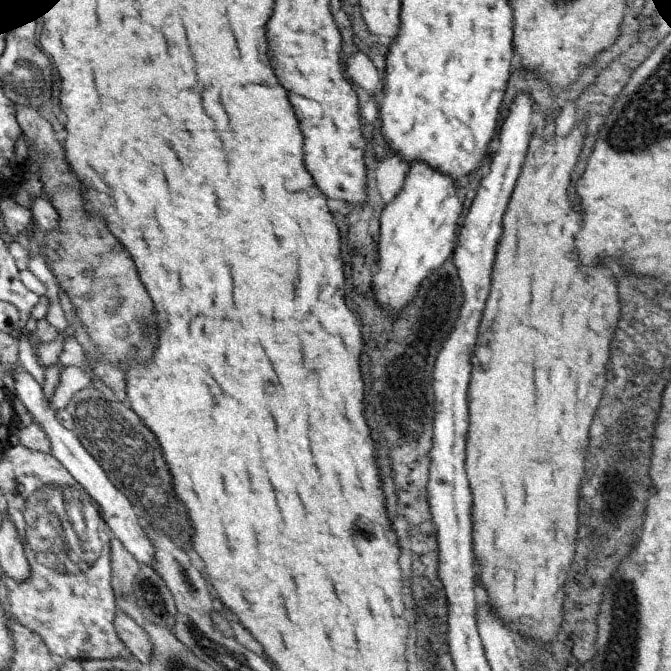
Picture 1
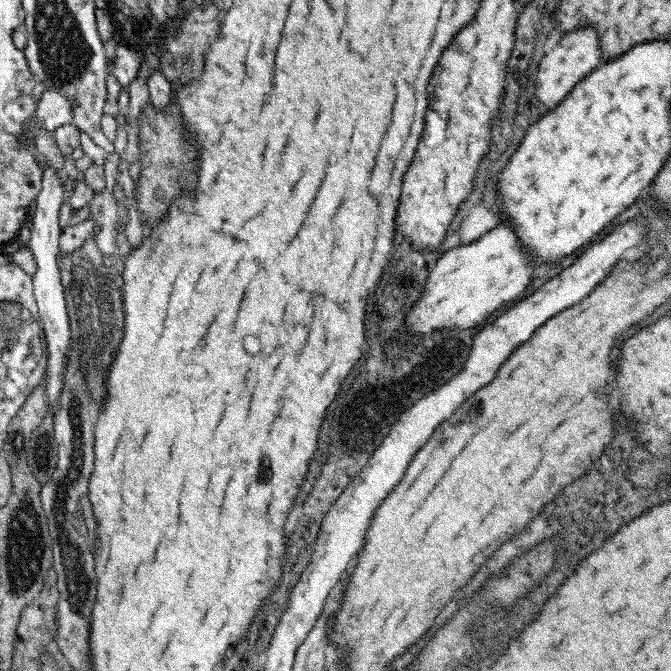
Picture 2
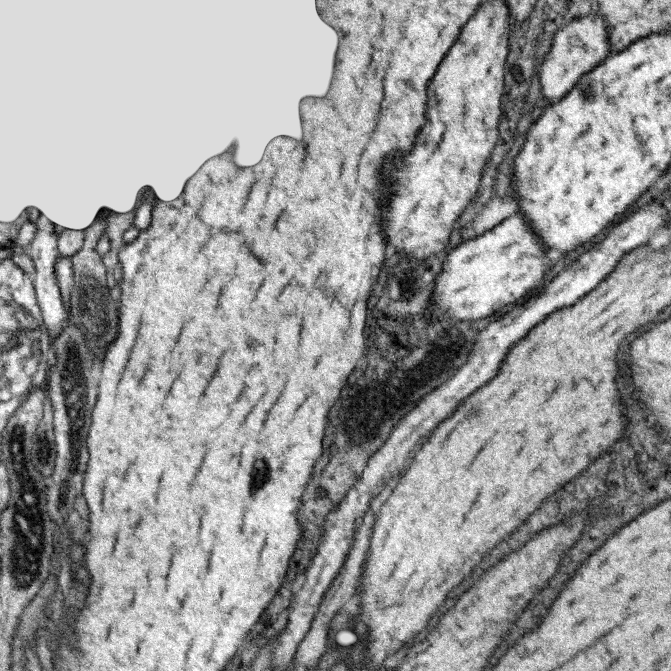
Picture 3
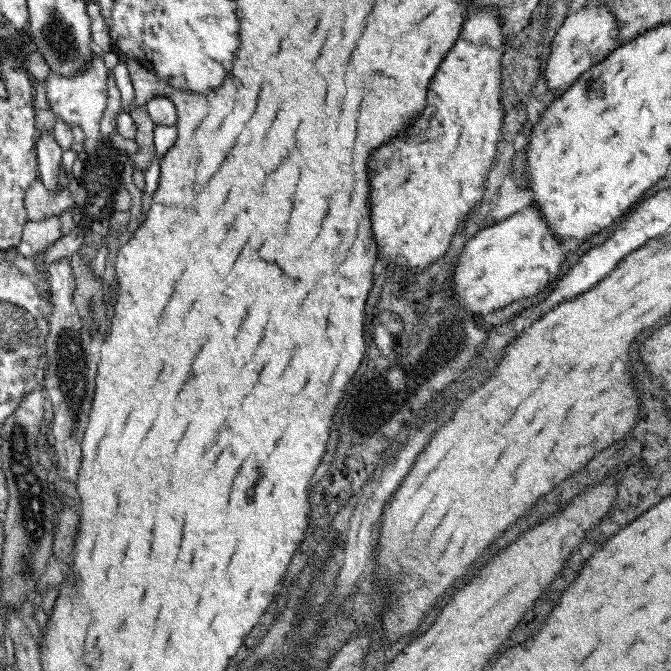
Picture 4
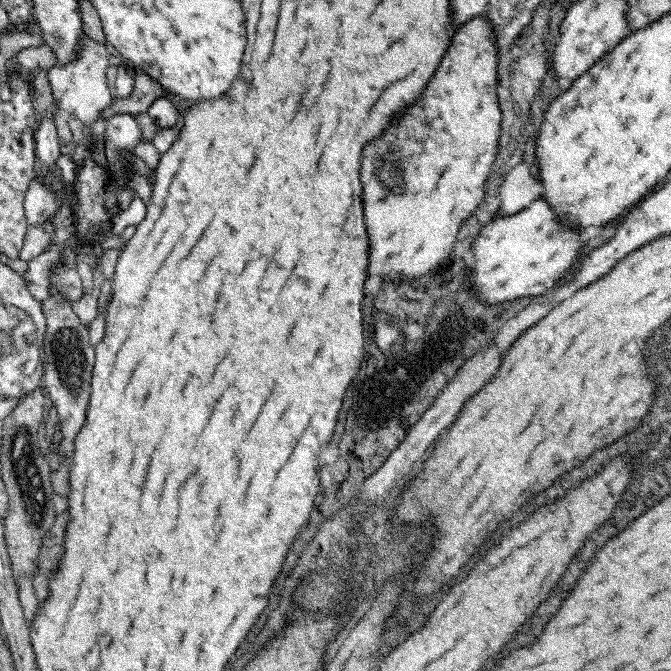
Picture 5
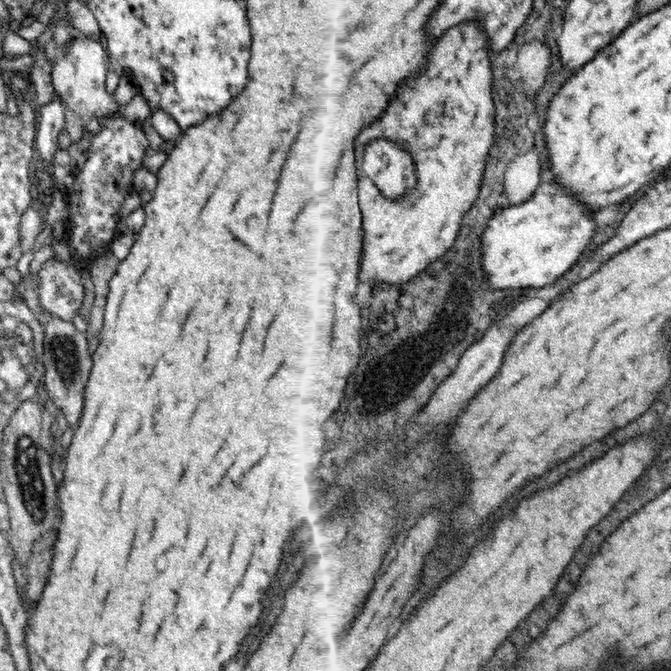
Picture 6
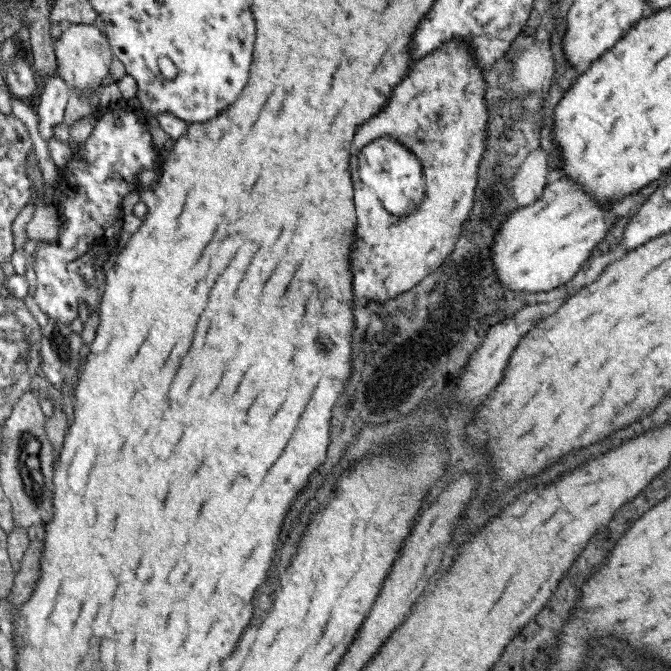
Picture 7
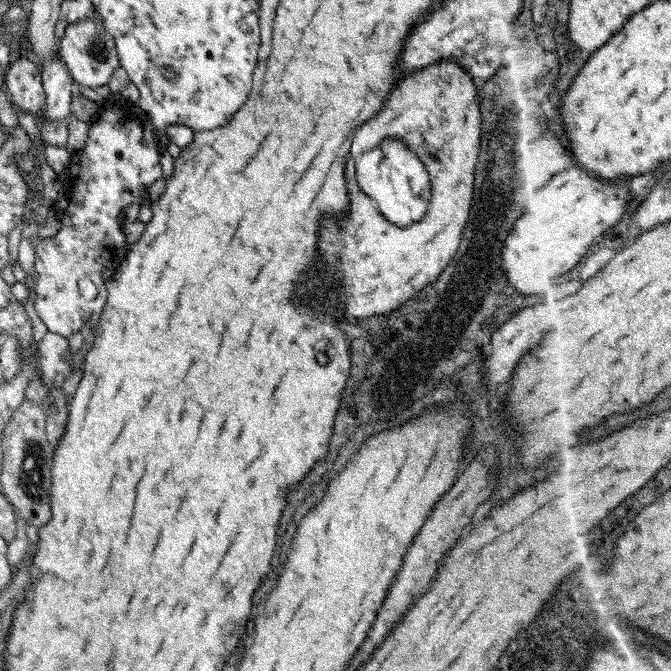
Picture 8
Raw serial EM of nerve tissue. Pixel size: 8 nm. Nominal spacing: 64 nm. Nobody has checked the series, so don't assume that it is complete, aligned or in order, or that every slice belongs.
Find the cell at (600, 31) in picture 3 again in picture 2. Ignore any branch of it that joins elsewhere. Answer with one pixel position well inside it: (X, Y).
(578, 54)

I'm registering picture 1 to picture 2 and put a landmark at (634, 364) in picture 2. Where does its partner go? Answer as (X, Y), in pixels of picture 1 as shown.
(602, 197)

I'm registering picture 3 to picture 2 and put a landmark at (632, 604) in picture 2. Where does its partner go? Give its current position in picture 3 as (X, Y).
(632, 604)

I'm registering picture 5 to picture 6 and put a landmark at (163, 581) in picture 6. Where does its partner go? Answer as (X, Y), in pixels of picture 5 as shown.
(163, 574)

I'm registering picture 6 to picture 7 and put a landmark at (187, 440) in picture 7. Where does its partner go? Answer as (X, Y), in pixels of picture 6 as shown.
(187, 447)

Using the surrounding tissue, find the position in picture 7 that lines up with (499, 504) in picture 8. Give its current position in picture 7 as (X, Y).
(498, 498)

